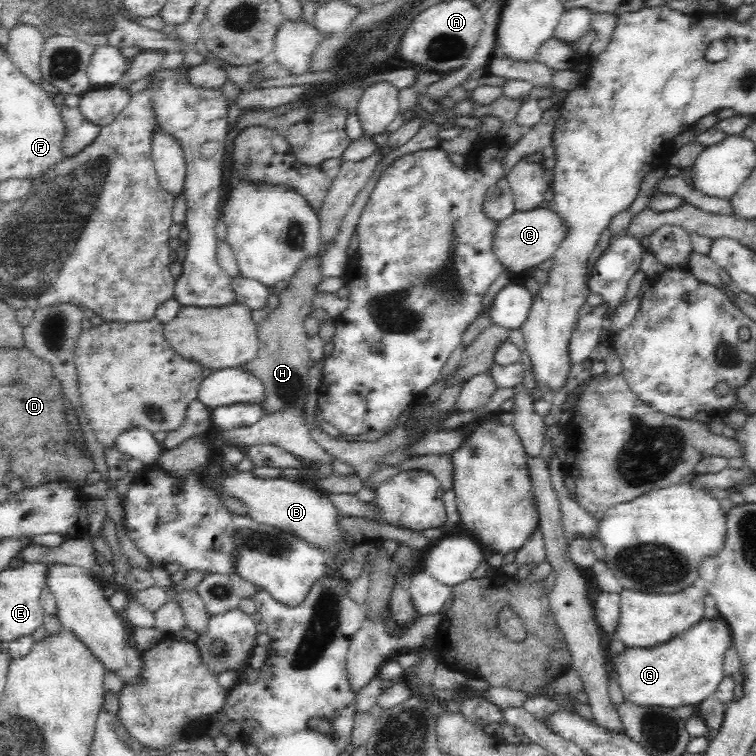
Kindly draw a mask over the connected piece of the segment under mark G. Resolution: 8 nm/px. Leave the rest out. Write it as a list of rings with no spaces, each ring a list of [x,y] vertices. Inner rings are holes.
[[[702,619],[672,640],[654,646],[654,648],[626,648],[621,655],[611,660],[612,670],[616,670],[620,687],[624,691],[624,700],[647,705],[660,705],[666,708],[692,704],[697,706],[706,698],[710,698],[717,691],[725,678],[724,656],[733,644],[730,627],[724,619]]]

